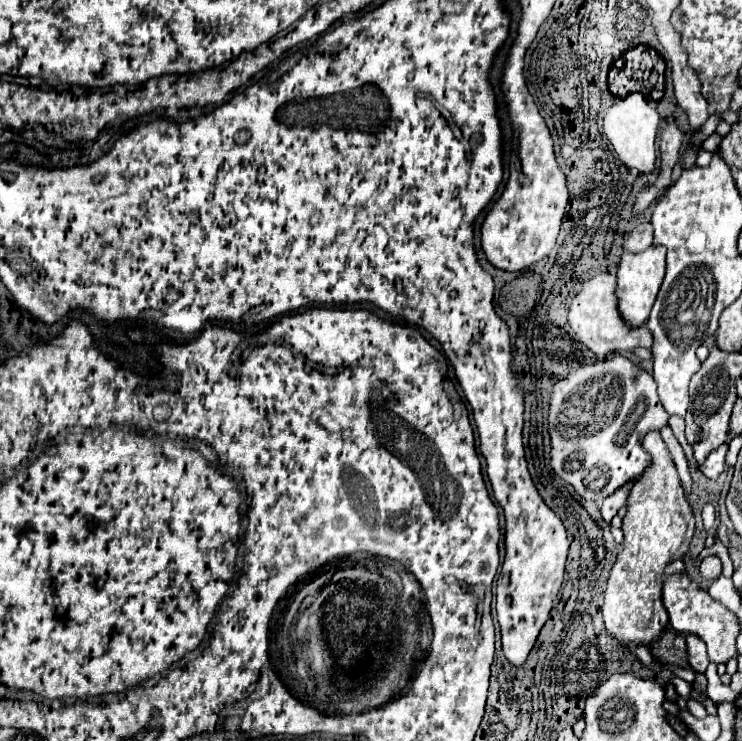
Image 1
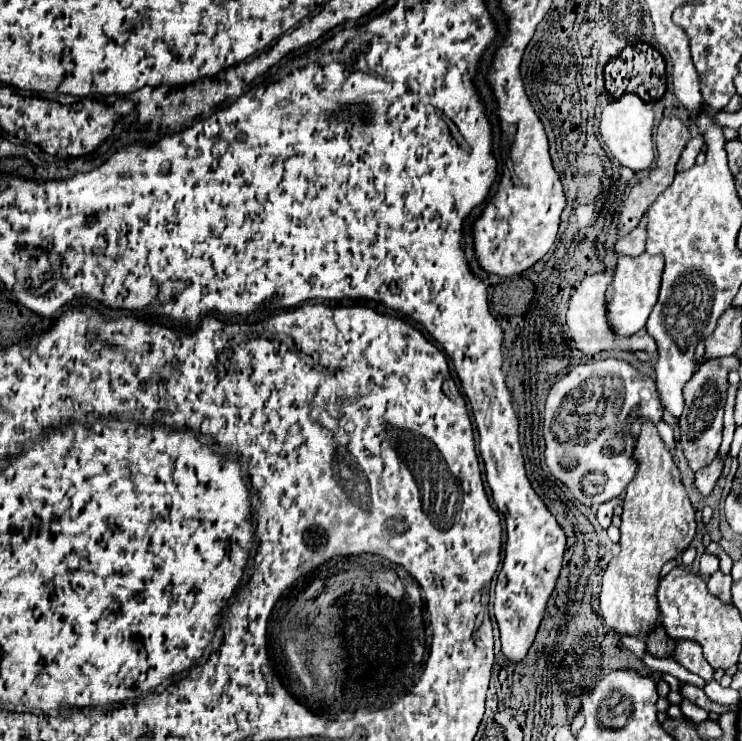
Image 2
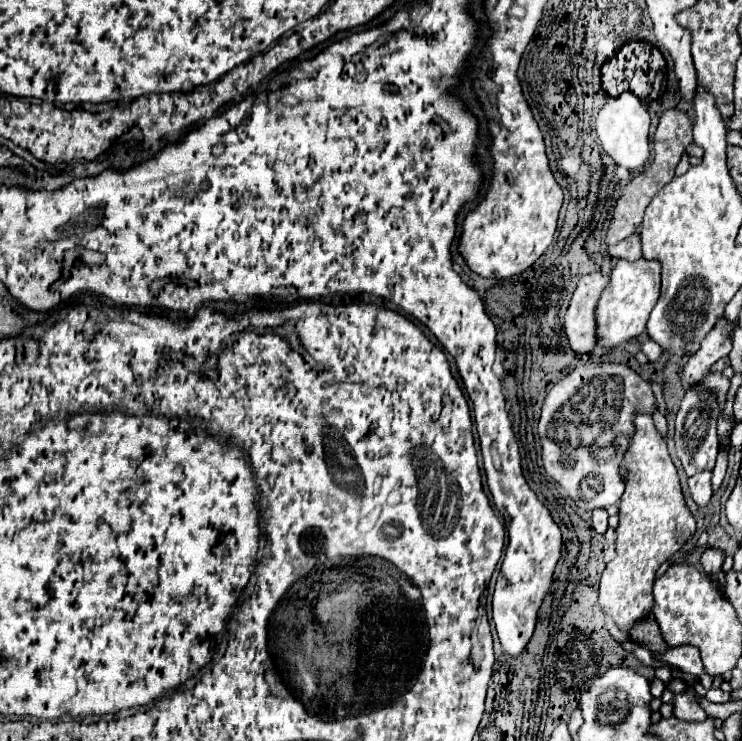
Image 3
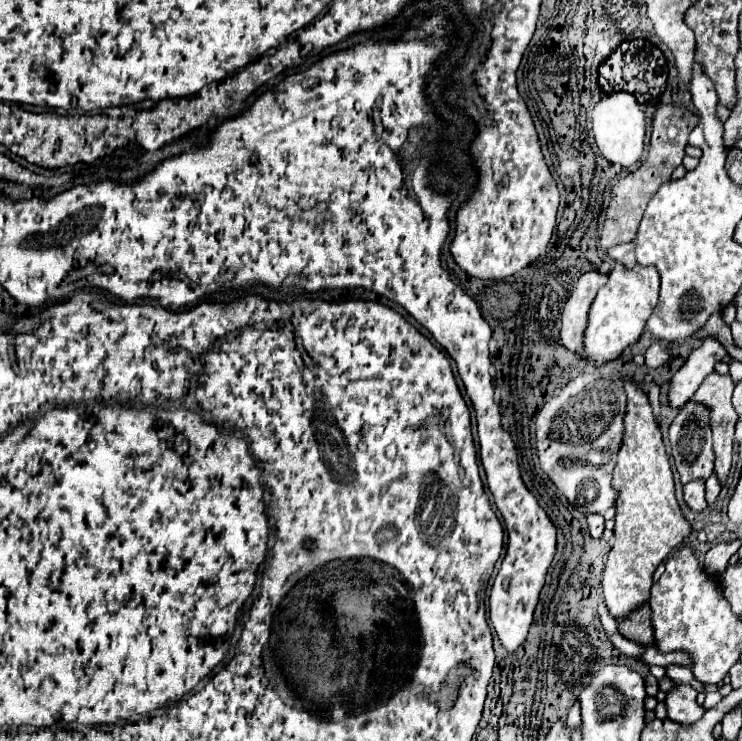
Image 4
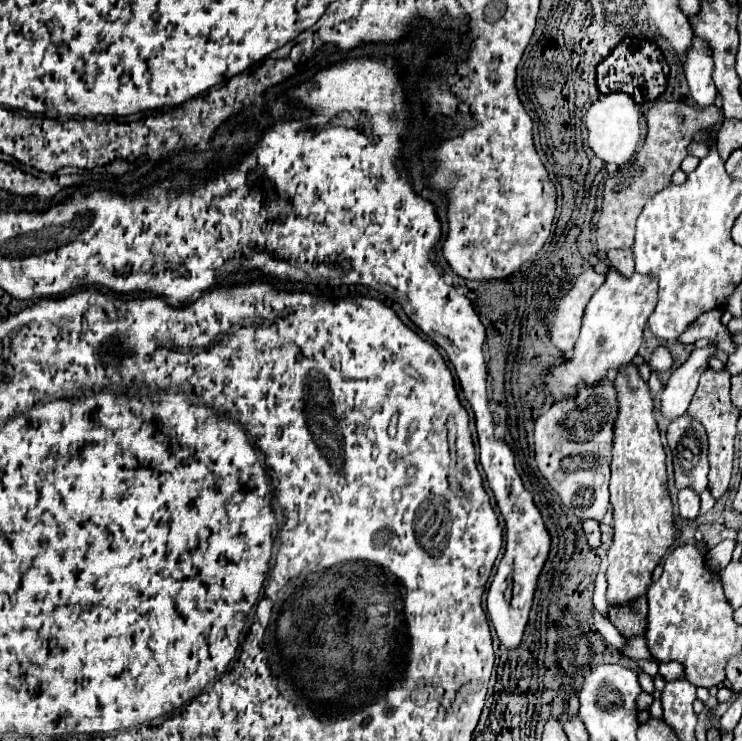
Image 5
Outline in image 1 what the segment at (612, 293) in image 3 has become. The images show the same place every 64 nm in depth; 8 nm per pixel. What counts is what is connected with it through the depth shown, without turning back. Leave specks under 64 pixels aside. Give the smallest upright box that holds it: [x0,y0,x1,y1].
[616,246,666,326]

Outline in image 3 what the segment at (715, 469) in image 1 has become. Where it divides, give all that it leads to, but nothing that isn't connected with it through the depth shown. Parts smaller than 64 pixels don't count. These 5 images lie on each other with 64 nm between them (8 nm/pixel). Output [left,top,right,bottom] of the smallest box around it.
[688,472,712,506]

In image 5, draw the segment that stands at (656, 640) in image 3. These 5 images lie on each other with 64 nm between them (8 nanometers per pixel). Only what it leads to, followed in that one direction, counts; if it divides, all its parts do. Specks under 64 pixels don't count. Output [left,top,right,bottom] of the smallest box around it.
[610,598,648,638]

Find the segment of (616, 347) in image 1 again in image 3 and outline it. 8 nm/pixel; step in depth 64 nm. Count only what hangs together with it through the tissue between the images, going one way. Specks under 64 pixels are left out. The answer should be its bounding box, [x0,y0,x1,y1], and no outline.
[564,272,660,362]

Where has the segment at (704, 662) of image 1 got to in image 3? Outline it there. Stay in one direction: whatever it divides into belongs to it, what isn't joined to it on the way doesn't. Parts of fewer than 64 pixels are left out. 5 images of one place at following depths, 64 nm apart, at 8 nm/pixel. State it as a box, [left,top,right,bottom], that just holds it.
[656,646,712,690]

